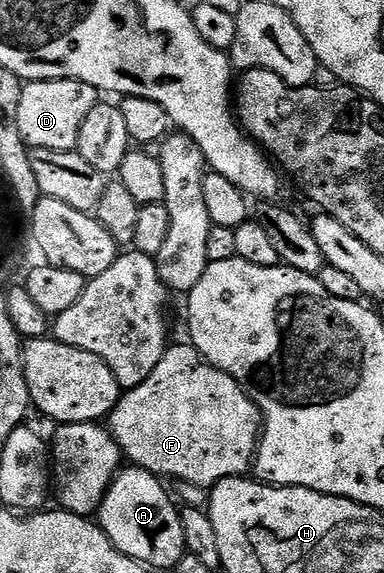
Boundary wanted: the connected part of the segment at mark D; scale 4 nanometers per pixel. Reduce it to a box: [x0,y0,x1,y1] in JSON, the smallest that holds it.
[16,81,98,152]

